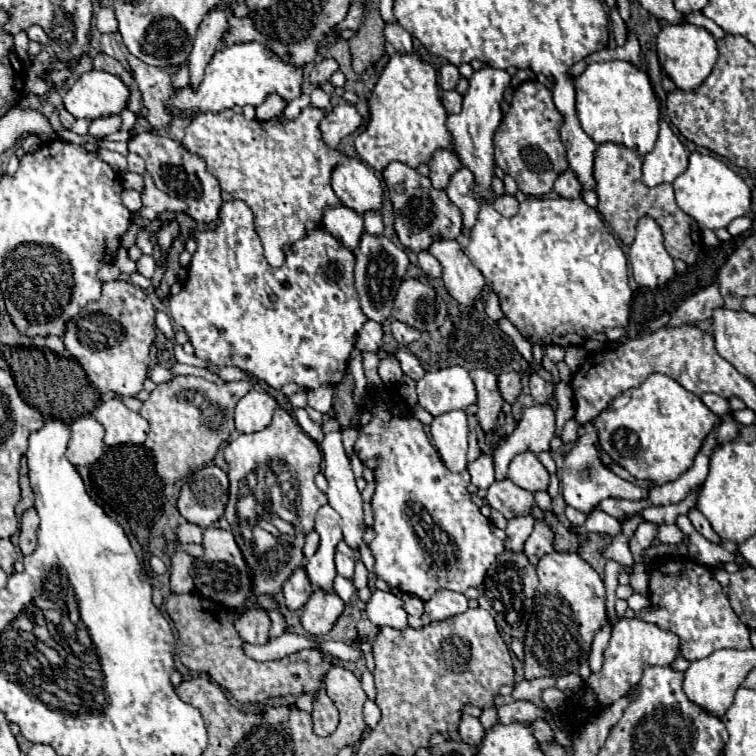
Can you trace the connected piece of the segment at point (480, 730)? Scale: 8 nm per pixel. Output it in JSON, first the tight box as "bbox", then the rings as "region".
{"bbox":[459,714,485,744],"region":[[[463,714],[461,722],[459,722],[459,736],[469,744],[481,744],[481,740],[485,736],[485,728],[481,726],[479,718]]]}

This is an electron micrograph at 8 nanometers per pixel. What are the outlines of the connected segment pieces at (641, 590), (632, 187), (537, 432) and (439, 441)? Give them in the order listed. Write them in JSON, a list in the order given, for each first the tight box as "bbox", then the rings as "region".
[{"bbox":[629,564,649,594],"region":[[[635,564],[633,566],[633,574],[631,574],[631,582],[629,586],[633,588],[633,592],[637,594],[649,594],[647,590],[647,578],[649,578],[649,570],[645,564]]]},{"bbox":[593,142,703,264],"region":[[[605,142],[597,146],[593,176],[595,176],[595,192],[599,196],[597,210],[603,216],[603,220],[613,228],[613,232],[623,240],[625,246],[633,244],[637,220],[641,220],[641,216],[649,216],[657,220],[663,232],[663,240],[665,240],[665,248],[669,256],[675,260],[683,260],[687,264],[695,264],[703,248],[703,238],[701,238],[701,230],[697,222],[675,204],[675,194],[673,194],[671,184],[649,188],[641,182],[641,156],[639,154],[635,154],[633,150],[625,146]]]},{"bbox":[495,406,555,480],"region":[[[531,406],[523,412],[517,428],[495,448],[495,480],[505,480],[513,456],[521,452],[541,454],[549,450],[555,434],[555,412],[549,406]]]},{"bbox":[431,410,469,472],"region":[[[463,410],[441,414],[431,424],[433,444],[451,472],[461,472],[467,468],[467,436],[469,422]]]}]

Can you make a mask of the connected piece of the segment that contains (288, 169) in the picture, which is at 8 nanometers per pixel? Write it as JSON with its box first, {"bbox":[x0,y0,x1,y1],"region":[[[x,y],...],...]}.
{"bbox":[183,108,341,268],"region":[[[303,108],[301,116],[293,122],[281,124],[277,120],[259,122],[259,120],[245,120],[243,114],[235,114],[233,110],[225,110],[219,114],[199,114],[191,120],[191,124],[185,128],[183,146],[199,154],[207,162],[207,170],[219,180],[221,190],[229,192],[233,198],[243,200],[255,214],[255,230],[263,242],[265,258],[273,268],[279,268],[283,264],[283,250],[293,244],[295,240],[303,238],[307,230],[321,226],[323,210],[329,206],[337,206],[339,198],[335,196],[329,176],[333,166],[341,160],[339,150],[331,150],[321,142],[319,122],[325,116],[325,110],[319,108]]]}

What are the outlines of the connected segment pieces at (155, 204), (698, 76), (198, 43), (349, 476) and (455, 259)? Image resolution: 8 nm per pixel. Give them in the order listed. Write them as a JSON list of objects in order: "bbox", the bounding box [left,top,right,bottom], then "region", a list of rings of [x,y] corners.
[{"bbox":[139,174,187,220],"region":[[[145,174],[143,180],[145,180],[145,186],[147,188],[141,194],[143,196],[143,208],[139,210],[139,216],[149,218],[149,220],[155,220],[163,212],[173,212],[173,214],[187,212],[187,204],[183,200],[177,200],[173,196],[167,196],[165,192],[157,190],[149,174]]]},{"bbox":[657,22,717,92],"region":[[[689,22],[675,24],[675,26],[665,24],[657,36],[657,58],[663,72],[675,82],[679,90],[693,92],[703,84],[703,80],[709,76],[711,68],[717,62],[715,38],[707,30],[693,26]]]},{"bbox":[189,6,231,88],"region":[[[219,6],[215,10],[209,12],[209,16],[201,22],[199,30],[197,30],[197,38],[193,42],[193,52],[189,54],[189,70],[191,70],[191,86],[197,88],[197,84],[201,82],[203,70],[209,64],[209,60],[213,58],[223,34],[229,30],[229,18],[231,8],[229,6]]]},{"bbox":[319,432,365,548],"region":[[[329,432],[325,434],[325,440],[319,444],[321,452],[323,452],[323,460],[325,460],[325,478],[329,482],[329,490],[327,490],[327,498],[329,504],[341,514],[343,518],[343,538],[351,548],[359,548],[363,544],[363,532],[365,532],[365,524],[363,524],[363,500],[361,494],[355,486],[355,476],[349,464],[349,458],[345,456],[343,450],[343,442],[341,442],[341,432]]]},{"bbox":[429,240,485,308],"region":[[[437,240],[429,252],[443,266],[443,282],[447,292],[465,308],[473,308],[485,288],[485,278],[465,256],[455,240]]]}]

